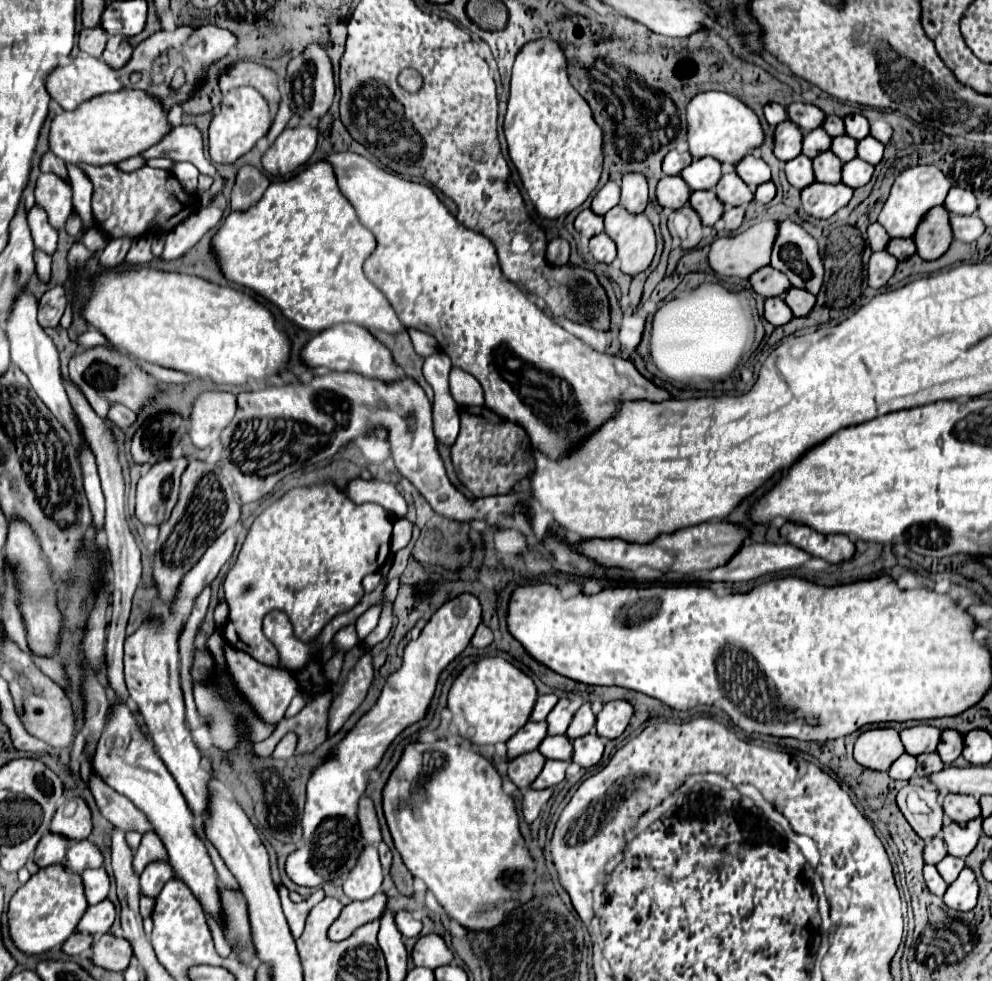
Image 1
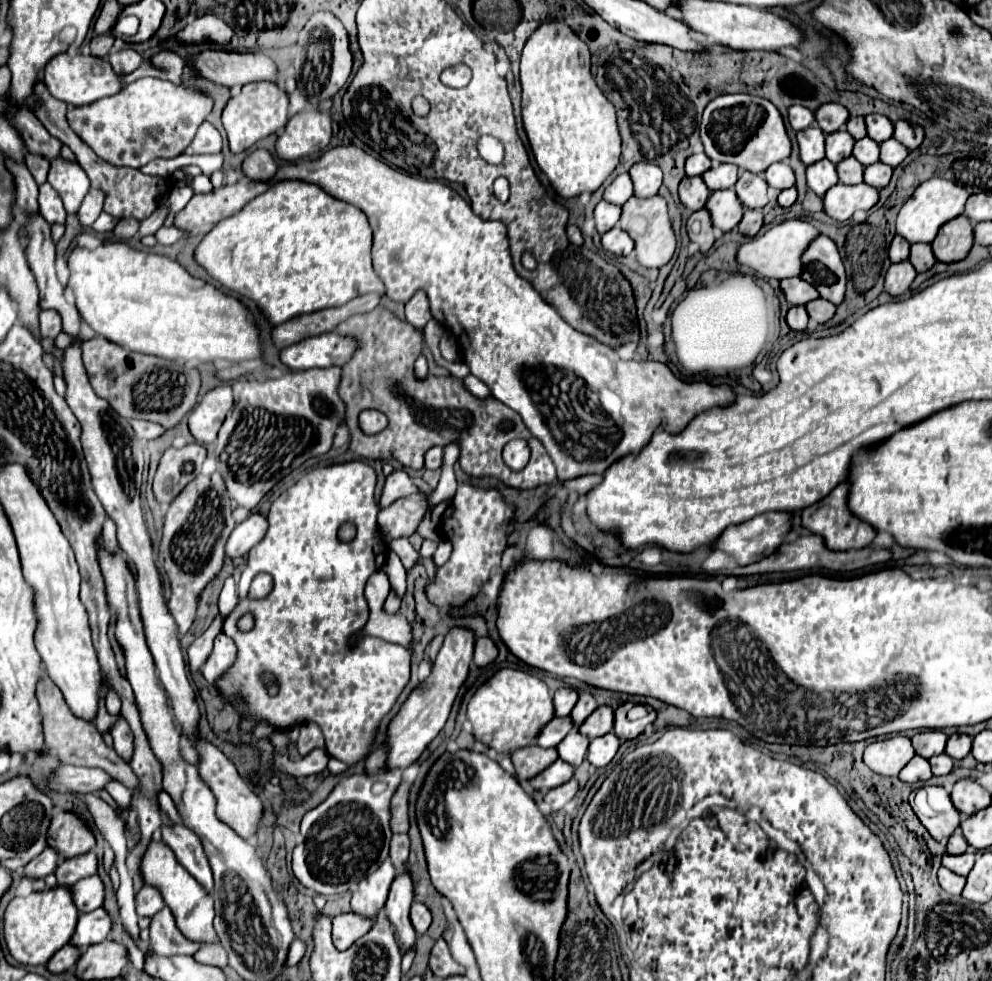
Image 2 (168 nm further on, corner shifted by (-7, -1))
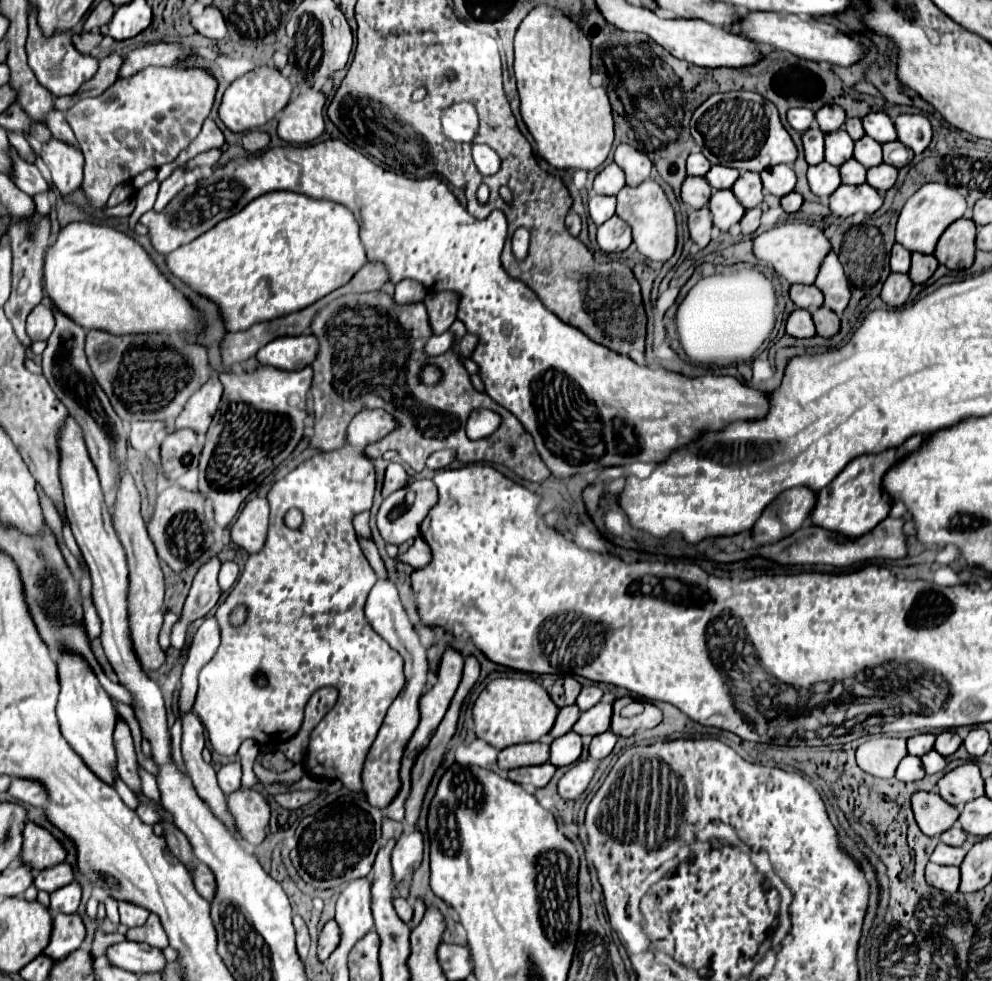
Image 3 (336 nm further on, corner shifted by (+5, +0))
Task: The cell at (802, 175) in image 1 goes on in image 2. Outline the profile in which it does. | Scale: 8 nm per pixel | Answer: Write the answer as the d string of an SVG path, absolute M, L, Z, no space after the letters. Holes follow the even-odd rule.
M822 159L822 161L806 167L806 185L816 195L822 197L836 183L838 183L836 169L834 169L834 163L830 163L828 159Z

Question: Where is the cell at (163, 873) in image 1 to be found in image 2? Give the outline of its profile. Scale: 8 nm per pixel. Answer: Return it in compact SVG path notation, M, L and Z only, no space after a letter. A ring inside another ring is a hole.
M144 885L140 891L138 891L138 897L136 897L136 913L140 917L152 917L156 915L160 909L164 907L164 901L162 901L162 895L158 893L158 889L154 889L154 885Z

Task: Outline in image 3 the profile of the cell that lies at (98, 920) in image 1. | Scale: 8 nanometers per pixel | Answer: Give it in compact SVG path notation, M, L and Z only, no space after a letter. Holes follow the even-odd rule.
M58 914L52 920L52 936L44 954L54 962L66 958L70 952L78 950L86 936L84 922L78 914Z

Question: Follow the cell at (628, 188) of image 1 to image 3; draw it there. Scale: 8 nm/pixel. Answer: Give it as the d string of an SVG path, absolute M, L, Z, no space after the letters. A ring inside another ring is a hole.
M620 144L616 148L614 162L626 172L626 184L628 186L642 184L644 180L648 180L650 170L652 170L650 158L642 150L638 150L630 144Z

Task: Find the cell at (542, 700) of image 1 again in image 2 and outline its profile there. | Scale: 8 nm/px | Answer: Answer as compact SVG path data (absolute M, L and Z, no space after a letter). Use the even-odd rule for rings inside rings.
M562 687L554 693L554 715L556 717L566 717L570 715L574 703L578 701L578 691L570 687Z

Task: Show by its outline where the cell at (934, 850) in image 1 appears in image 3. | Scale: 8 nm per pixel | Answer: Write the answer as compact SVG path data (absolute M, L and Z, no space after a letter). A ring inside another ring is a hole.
M954 824L950 830L946 830L942 836L940 836L940 840L944 842L944 844L950 844L950 846L962 846L964 842L966 842L966 832L962 832L962 826L960 824Z

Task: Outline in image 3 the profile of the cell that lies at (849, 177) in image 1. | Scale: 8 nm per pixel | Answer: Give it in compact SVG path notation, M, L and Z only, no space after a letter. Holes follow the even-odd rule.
M880 164L880 166L868 170L868 184L880 192L890 190L896 184L896 178L898 178L898 168L894 168L890 164Z

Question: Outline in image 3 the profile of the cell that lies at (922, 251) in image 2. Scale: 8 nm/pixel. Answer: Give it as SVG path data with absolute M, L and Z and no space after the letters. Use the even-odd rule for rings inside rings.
M912 254L912 268L910 268L910 278L914 284L924 284L938 268L938 260L934 256L926 254Z

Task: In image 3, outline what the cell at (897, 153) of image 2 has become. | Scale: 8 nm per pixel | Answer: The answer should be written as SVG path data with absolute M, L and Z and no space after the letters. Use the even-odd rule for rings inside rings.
M894 140L894 142L888 142L882 146L884 148L884 162L890 164L890 166L896 166L896 168L902 168L906 164L912 162L914 158L914 152L910 148L906 148L902 142Z

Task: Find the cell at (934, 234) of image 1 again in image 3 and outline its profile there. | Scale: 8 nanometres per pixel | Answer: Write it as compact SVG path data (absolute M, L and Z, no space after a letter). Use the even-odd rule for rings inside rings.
M968 218L956 220L950 228L942 234L936 246L936 260L950 270L964 270L974 264L976 252L976 224Z

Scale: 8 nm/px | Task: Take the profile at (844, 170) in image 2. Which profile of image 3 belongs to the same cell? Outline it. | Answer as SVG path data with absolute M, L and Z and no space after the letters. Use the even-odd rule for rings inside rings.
M852 158L840 166L840 176L842 176L842 184L860 186L866 182L866 168L862 164L858 164L858 160Z

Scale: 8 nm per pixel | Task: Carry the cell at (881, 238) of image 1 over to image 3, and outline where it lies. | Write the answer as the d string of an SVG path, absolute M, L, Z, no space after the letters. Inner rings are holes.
M894 244L892 254L890 254L890 268L892 272L902 272L906 274L910 270L910 252L906 248L902 248L900 244Z

